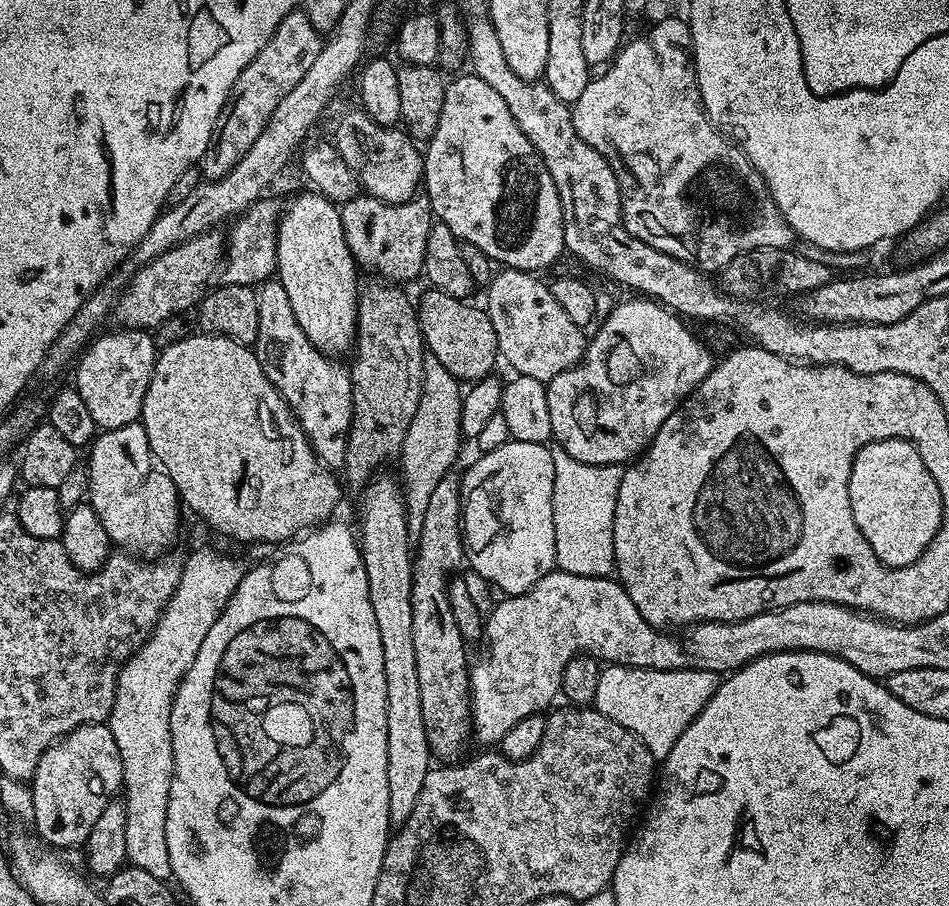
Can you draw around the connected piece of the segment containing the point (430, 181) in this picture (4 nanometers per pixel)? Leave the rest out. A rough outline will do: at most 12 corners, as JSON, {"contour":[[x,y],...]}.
{"contour":[[449,79],[423,191],[456,239],[543,273],[558,186],[498,90]]}

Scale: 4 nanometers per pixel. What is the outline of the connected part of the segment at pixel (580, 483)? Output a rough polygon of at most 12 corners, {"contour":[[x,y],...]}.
{"contour":[[554,462],[556,568],[613,571],[624,468]]}

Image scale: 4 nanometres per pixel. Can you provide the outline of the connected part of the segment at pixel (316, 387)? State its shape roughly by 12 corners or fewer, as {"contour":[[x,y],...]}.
{"contour":[[279,279],[254,351],[321,464],[340,470],[352,374],[302,334]]}

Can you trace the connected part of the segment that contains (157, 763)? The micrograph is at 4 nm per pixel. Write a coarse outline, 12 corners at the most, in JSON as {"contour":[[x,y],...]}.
{"contour":[[200,548],[106,721],[127,863],[165,882],[172,703],[245,565]]}

